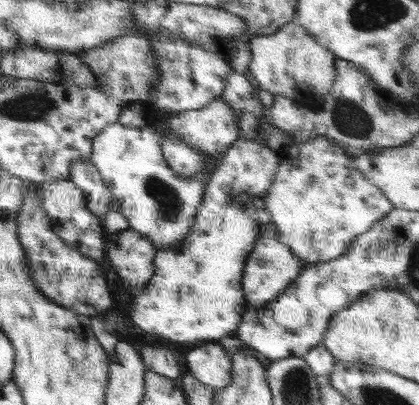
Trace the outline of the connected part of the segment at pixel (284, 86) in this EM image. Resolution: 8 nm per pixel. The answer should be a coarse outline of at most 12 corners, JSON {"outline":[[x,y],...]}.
{"outline":[[295,16],[251,39],[250,76],[274,97],[312,104],[337,56]]}

